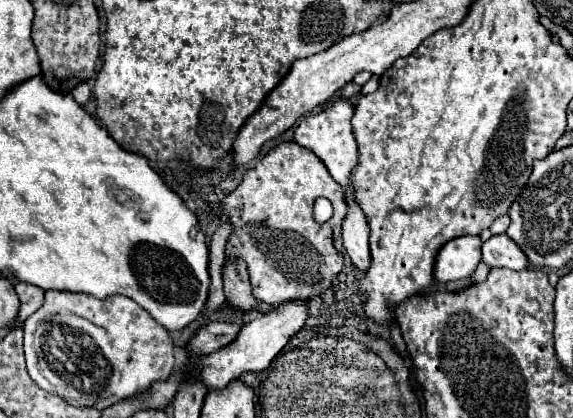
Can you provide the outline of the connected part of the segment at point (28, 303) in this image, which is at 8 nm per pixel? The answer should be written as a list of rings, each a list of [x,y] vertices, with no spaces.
[[[18,283],[18,285],[16,285],[16,293],[18,293],[18,297],[20,297],[20,309],[17,321],[23,325],[24,319],[28,319],[34,311],[38,311],[38,309],[42,307],[44,291],[40,291],[36,285]]]

